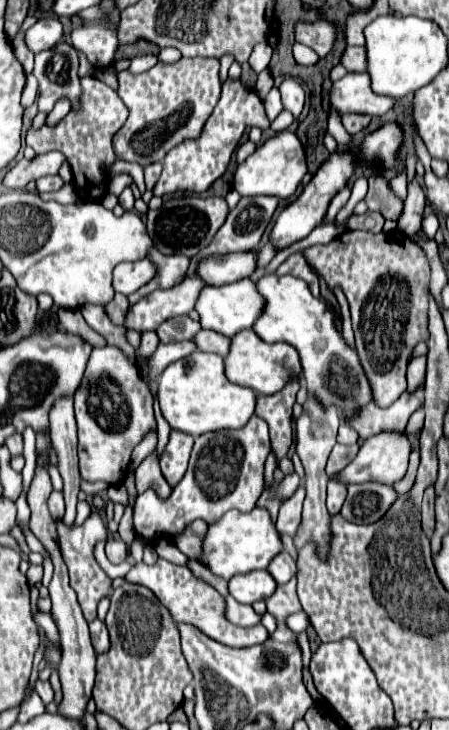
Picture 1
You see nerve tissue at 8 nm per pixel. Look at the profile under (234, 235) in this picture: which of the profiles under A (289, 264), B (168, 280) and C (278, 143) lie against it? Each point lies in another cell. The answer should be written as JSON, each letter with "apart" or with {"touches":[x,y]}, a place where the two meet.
{"A":"apart","B":{"touches":[188,267]},"C":{"touches":[264,195]}}

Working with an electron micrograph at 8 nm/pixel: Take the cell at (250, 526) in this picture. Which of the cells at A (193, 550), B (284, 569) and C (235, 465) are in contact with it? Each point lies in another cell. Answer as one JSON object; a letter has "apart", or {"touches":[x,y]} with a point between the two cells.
{"A":{"touches":[202,541]},"B":{"touches":[272,558]},"C":{"touches":[229,510]}}

